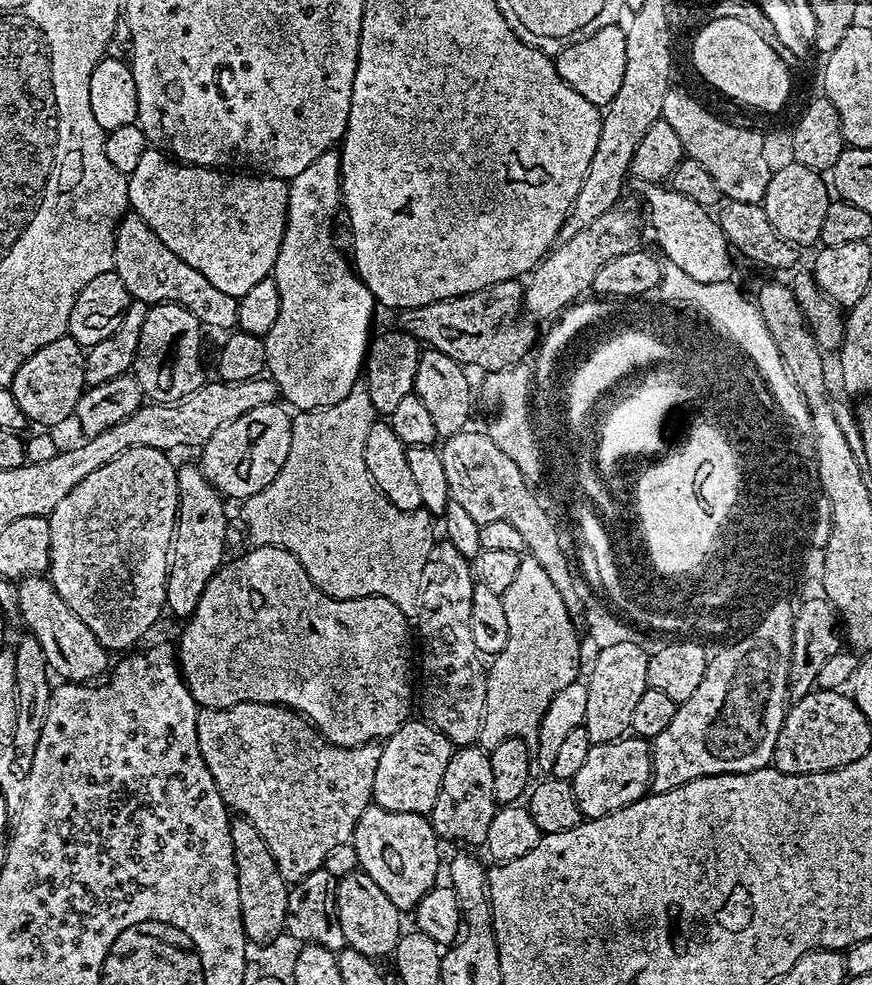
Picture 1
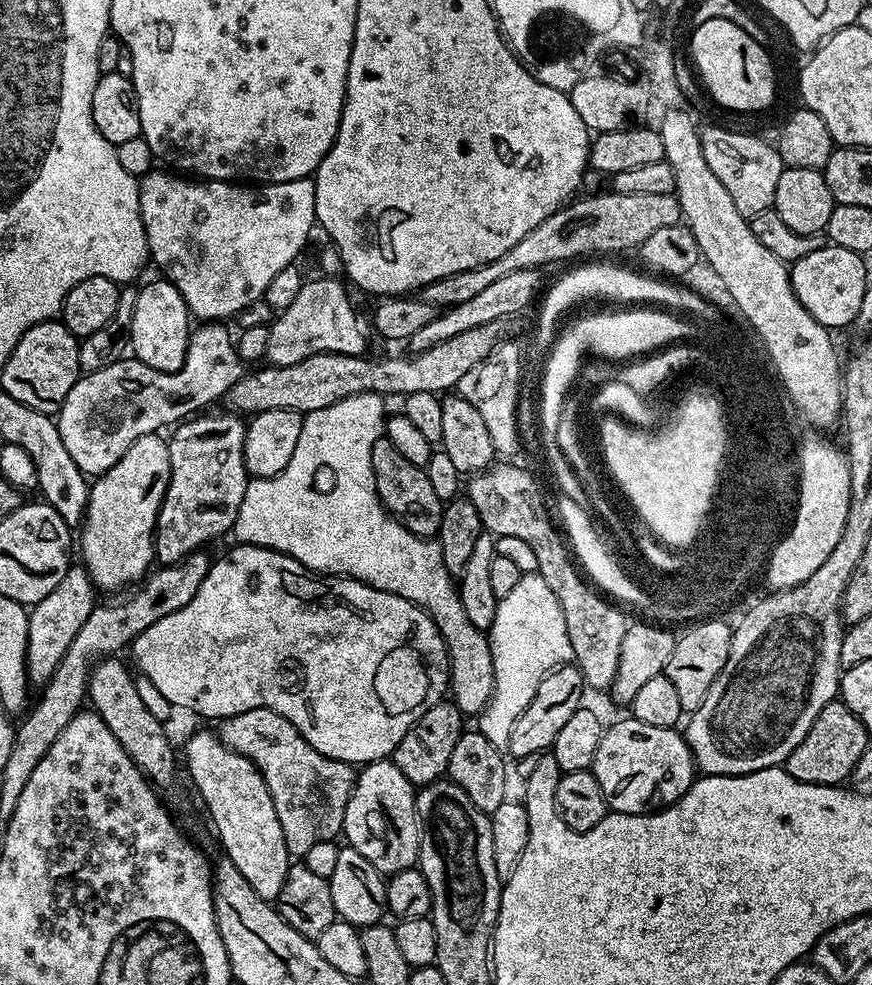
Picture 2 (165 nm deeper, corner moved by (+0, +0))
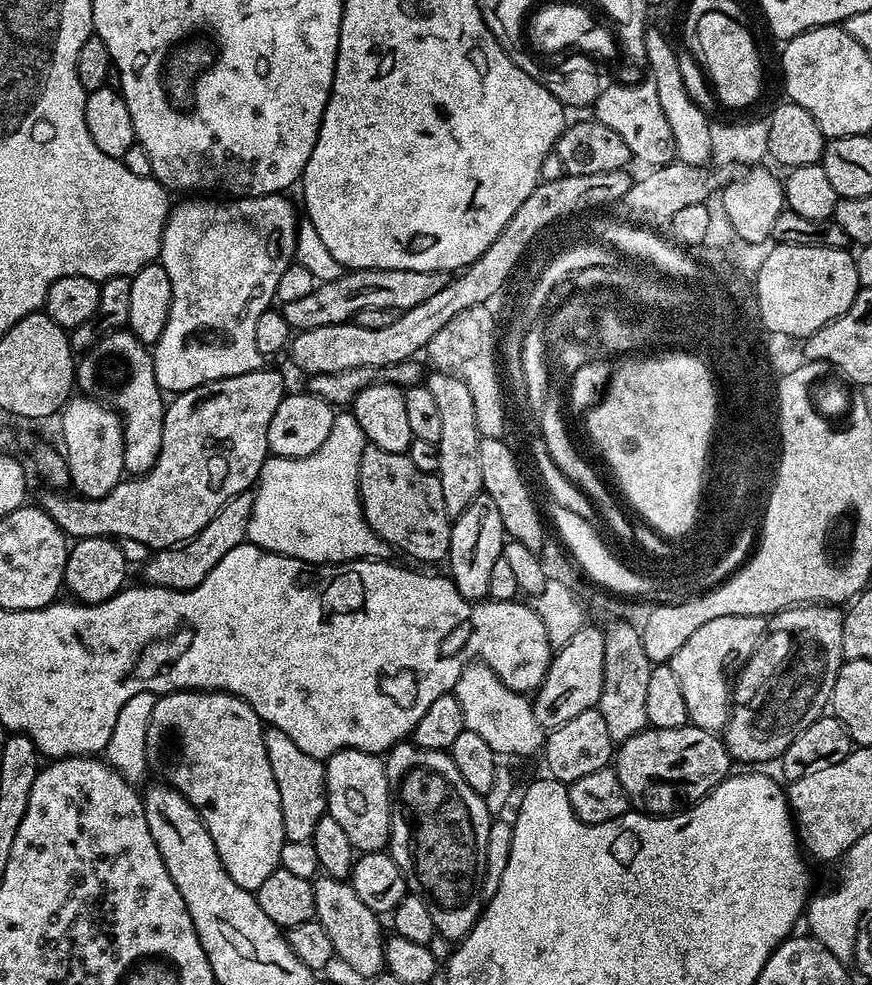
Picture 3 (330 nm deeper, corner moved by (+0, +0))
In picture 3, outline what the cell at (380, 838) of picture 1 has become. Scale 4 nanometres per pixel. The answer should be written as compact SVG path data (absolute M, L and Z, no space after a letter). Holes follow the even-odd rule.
M346 748L328 757L324 781L328 787L327 815L340 823L342 830L346 830L346 838L350 838L353 849L360 854L387 849L392 829L392 798L388 791L384 760L370 752Z

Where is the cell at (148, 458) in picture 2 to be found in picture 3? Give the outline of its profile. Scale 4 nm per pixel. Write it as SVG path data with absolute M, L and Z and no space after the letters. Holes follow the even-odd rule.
M127 330L111 332L76 360L75 387L81 393L91 394L100 403L111 406L122 414L124 426L124 470L128 474L149 472L158 458L162 446L162 426L164 425L165 393L154 378L154 362L149 345L143 344L138 337Z

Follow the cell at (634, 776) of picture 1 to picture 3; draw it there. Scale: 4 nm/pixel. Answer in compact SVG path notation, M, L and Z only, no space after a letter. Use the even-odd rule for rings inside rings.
M649 726L643 732L634 734L634 738L626 738L615 749L614 767L618 782L622 782L622 790L626 790L629 801L637 809L648 814L675 814L687 809L687 804L695 805L703 796L715 793L715 788L719 784L721 787L733 771L734 761L728 754L728 747L717 733L691 726L670 730Z

